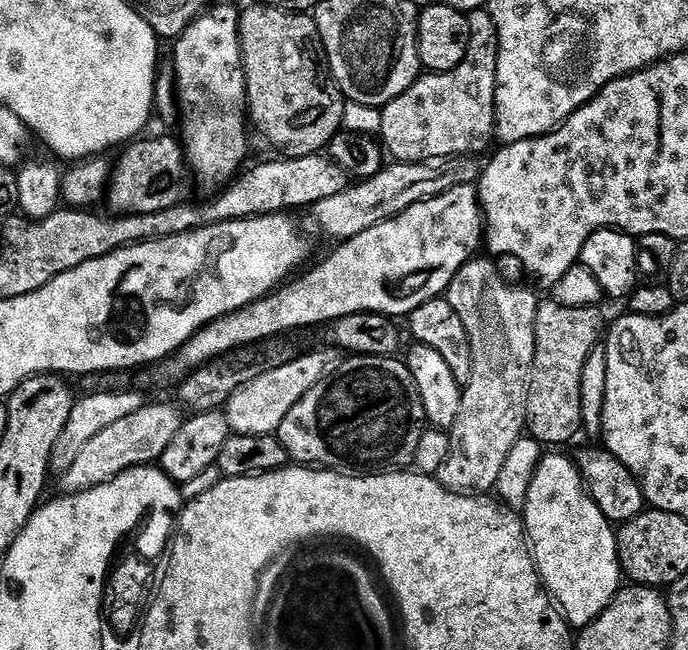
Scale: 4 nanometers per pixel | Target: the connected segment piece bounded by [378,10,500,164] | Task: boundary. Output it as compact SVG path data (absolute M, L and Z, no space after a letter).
M477 10L471 13L472 41L466 58L458 67L449 72L433 72L421 75L398 98L394 98L382 109L382 126L378 133L387 155L393 161L405 164L427 164L451 160L454 156L479 157L488 147L493 147L496 135L496 75L500 39L494 26L491 11Z

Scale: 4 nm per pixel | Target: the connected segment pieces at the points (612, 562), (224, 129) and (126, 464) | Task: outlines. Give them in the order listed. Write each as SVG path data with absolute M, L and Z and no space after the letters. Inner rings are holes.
M541 455L534 482L530 484L530 494L526 494L522 519L524 531L534 549L534 559L541 581L548 595L564 613L564 619L576 630L594 622L594 618L598 618L598 614L602 614L602 610L610 606L610 602L622 587L620 555L616 549L617 529L612 521L604 517L602 510L594 502L588 485L584 482L584 476L571 455Z
M215 4L175 41L174 83L182 116L184 112L184 132L188 135L187 159L202 183L224 186L237 179L245 167L250 120L246 115L248 87L240 45L241 9L232 4Z
M149 403L142 410L130 414L130 418L122 418L122 422L114 422L114 426L102 430L82 448L78 458L61 475L62 490L68 494L85 492L112 481L130 468L142 468L159 461L166 446L174 442L174 436L178 434L182 423L181 409L175 403L172 404Z

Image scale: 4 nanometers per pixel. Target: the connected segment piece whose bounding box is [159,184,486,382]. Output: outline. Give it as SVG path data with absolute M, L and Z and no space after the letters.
M476 184L454 186L440 196L432 196L402 210L402 214L386 222L378 222L378 226L370 226L370 230L362 230L362 234L354 238L337 243L336 249L305 276L285 283L268 296L263 296L261 300L256 300L237 312L231 312L210 322L159 365L160 376L164 380L179 382L197 368L203 368L204 365L229 354L275 341L283 337L280 336L283 332L296 332L299 328L316 328L319 324L327 326L333 320L341 320L350 314L381 312L384 316L407 318L414 310L418 310L418 306L441 299L447 293L458 270L462 270L462 266L477 255L476 247L479 244L481 247L485 236L486 217L480 205L479 187Z

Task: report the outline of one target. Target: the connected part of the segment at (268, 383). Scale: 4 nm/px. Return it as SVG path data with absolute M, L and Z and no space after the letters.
M323 346L317 352L308 352L305 356L297 355L290 362L278 366L269 372L263 372L248 384L243 384L231 396L226 405L228 427L237 436L270 436L280 427L282 418L294 410L296 403L304 397L318 382L331 376L342 363L339 348Z

